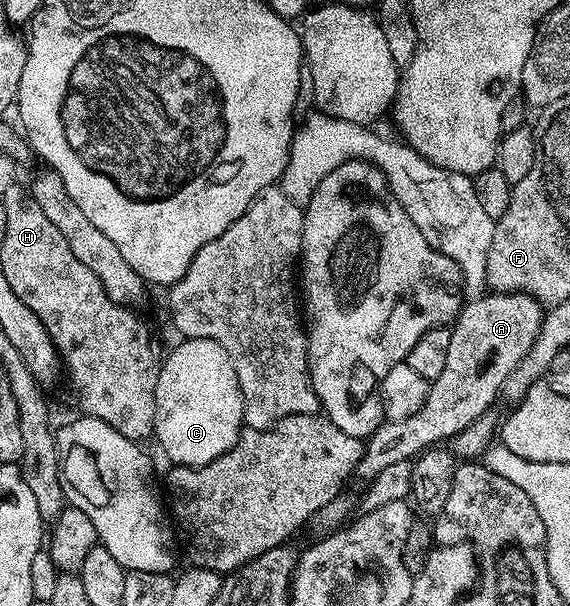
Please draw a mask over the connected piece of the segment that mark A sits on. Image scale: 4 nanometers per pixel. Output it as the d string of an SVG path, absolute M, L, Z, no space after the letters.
M497 291L483 293L475 300L464 302L463 310L455 319L451 327L449 337L449 354L445 360L445 369L441 377L430 380L427 388L427 400L413 417L396 423L384 421L378 429L366 440L363 448L363 456L357 468L358 478L370 481L374 475L381 473L381 469L389 469L389 465L397 465L406 459L414 460L424 451L436 446L446 444L455 436L461 434L469 425L477 421L483 414L490 412L495 406L495 398L498 400L503 393L506 379L515 369L518 363L530 353L532 345L542 329L545 308L531 295L520 291Z

